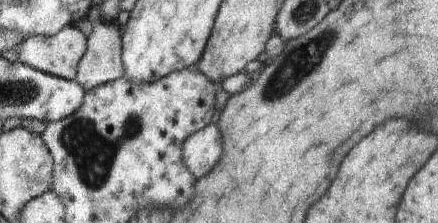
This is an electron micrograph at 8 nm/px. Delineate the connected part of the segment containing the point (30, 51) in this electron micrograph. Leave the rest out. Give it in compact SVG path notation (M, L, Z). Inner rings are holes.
M72 24L51 37L27 35L17 46L17 58L37 71L61 79L75 79L76 67L85 50L86 37Z

